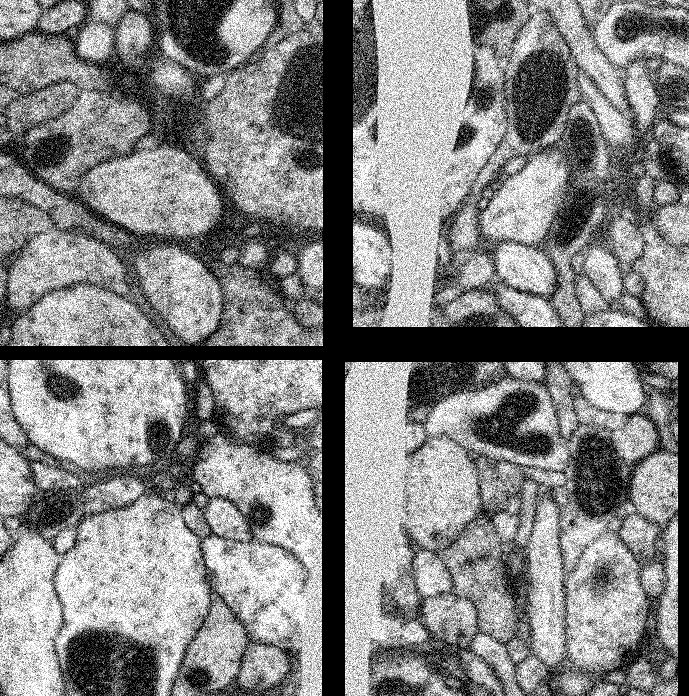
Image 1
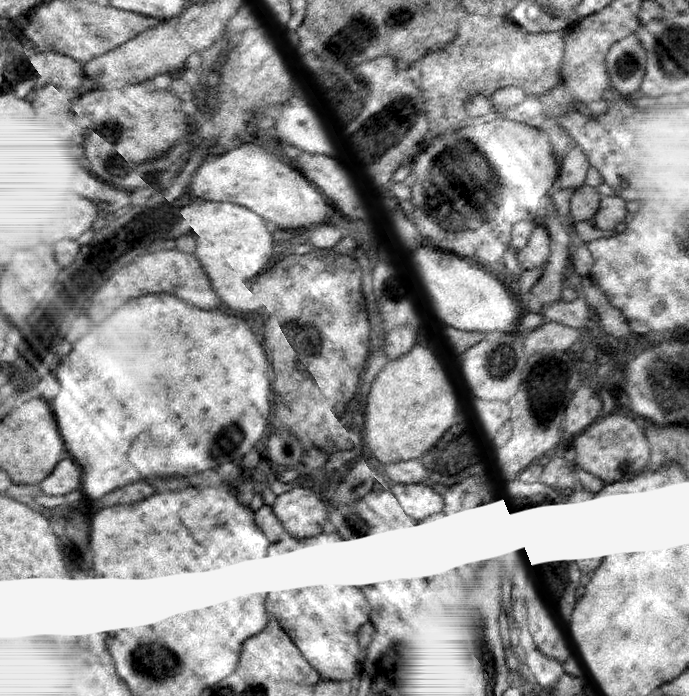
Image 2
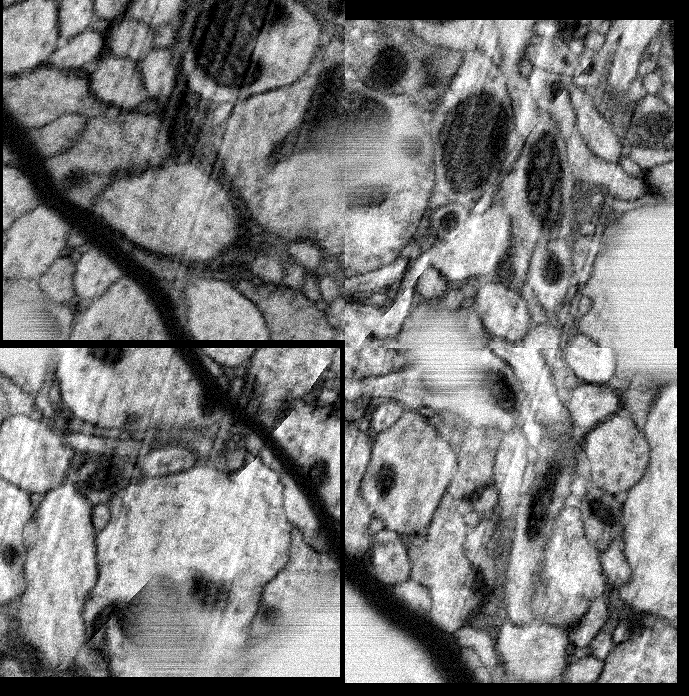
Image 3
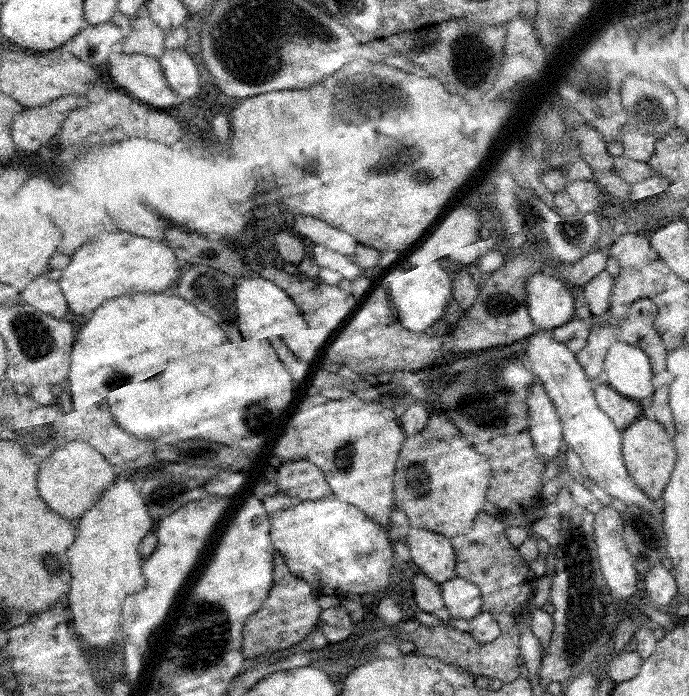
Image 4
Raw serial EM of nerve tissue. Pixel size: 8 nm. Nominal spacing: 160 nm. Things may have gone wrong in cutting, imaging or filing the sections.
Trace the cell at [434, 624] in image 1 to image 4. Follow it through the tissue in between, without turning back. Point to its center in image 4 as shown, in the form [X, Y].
[463, 599]

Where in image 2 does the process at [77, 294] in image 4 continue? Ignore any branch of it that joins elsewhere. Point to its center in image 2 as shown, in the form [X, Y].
[170, 271]

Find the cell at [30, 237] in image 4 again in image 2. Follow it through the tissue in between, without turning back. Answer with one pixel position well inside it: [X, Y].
[21, 286]

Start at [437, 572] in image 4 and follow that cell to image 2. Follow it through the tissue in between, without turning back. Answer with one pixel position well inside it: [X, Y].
[418, 500]

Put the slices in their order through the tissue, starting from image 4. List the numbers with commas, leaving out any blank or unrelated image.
4, 3, 1, 2

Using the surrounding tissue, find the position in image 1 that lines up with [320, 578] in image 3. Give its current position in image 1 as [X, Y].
[241, 639]

